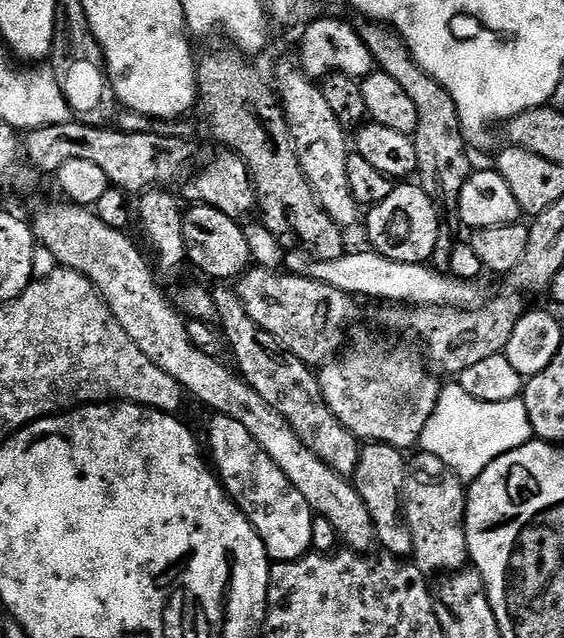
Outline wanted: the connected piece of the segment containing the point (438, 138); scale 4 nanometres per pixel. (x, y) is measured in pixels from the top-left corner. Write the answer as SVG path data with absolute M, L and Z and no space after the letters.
M362 18L357 21L356 27L364 46L368 46L368 50L373 54L375 65L399 86L404 86L408 98L412 98L413 104L416 105L418 125L413 138L418 167L417 183L426 191L428 198L436 201L445 215L447 212L451 218L457 217L460 190L464 190L464 182L468 182L472 165L470 165L469 152L471 149L462 134L456 102L452 102L448 90L444 90L444 86L440 86L436 78L432 78L419 66L416 58L403 42L401 34L394 31L390 25Z

